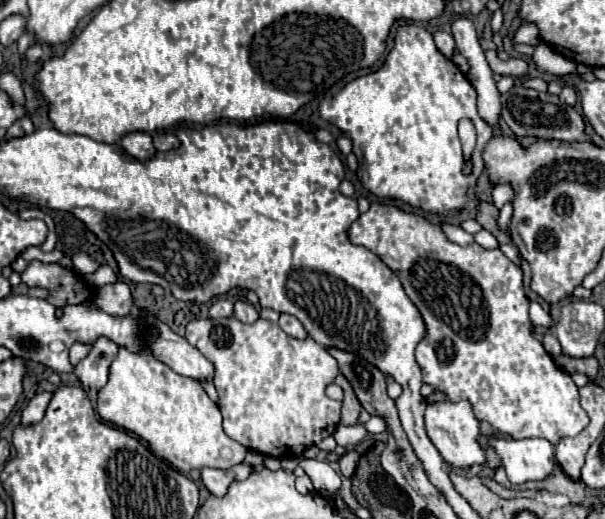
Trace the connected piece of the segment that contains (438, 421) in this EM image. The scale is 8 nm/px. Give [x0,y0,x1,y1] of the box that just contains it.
[424,400,484,468]

